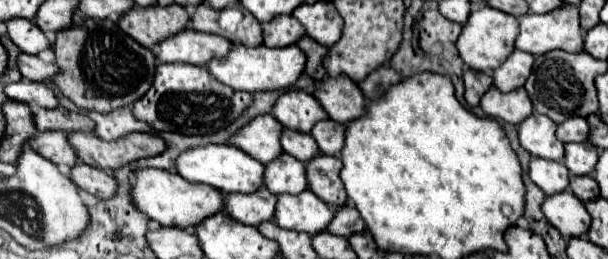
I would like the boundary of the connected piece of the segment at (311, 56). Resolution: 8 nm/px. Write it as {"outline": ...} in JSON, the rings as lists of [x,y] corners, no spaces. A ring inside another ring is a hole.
{"outline":[[[302,36],[296,42],[298,48],[302,48],[302,52],[306,54],[306,68],[304,72],[312,78],[312,80],[322,80],[322,76],[326,74],[326,70],[322,70],[322,56],[328,52],[326,46],[320,46],[316,40],[312,40],[310,36]]]}

